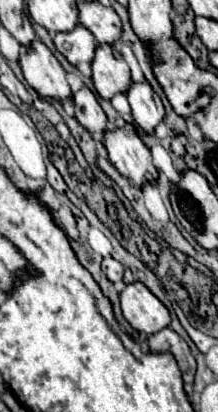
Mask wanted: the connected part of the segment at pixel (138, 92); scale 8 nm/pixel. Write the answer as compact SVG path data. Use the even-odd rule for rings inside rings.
M145 80L145 82L133 82L127 90L127 98L131 104L131 114L135 124L151 134L165 116L161 96Z

